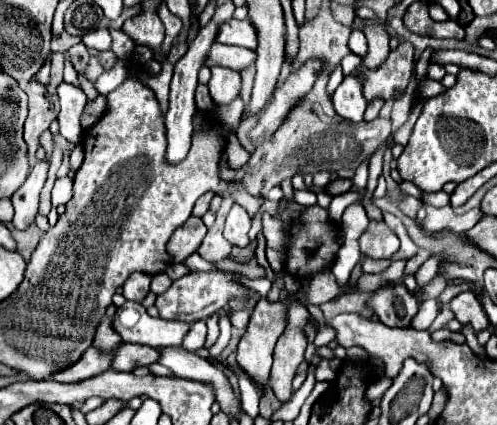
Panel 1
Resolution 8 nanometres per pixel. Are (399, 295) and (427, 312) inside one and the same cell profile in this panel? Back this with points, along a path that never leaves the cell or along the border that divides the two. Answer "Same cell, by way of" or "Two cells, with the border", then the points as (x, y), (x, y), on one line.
Two cells, with the border (410, 326), (413, 317), (416, 315), (416, 312), (418, 311), (420, 303)

